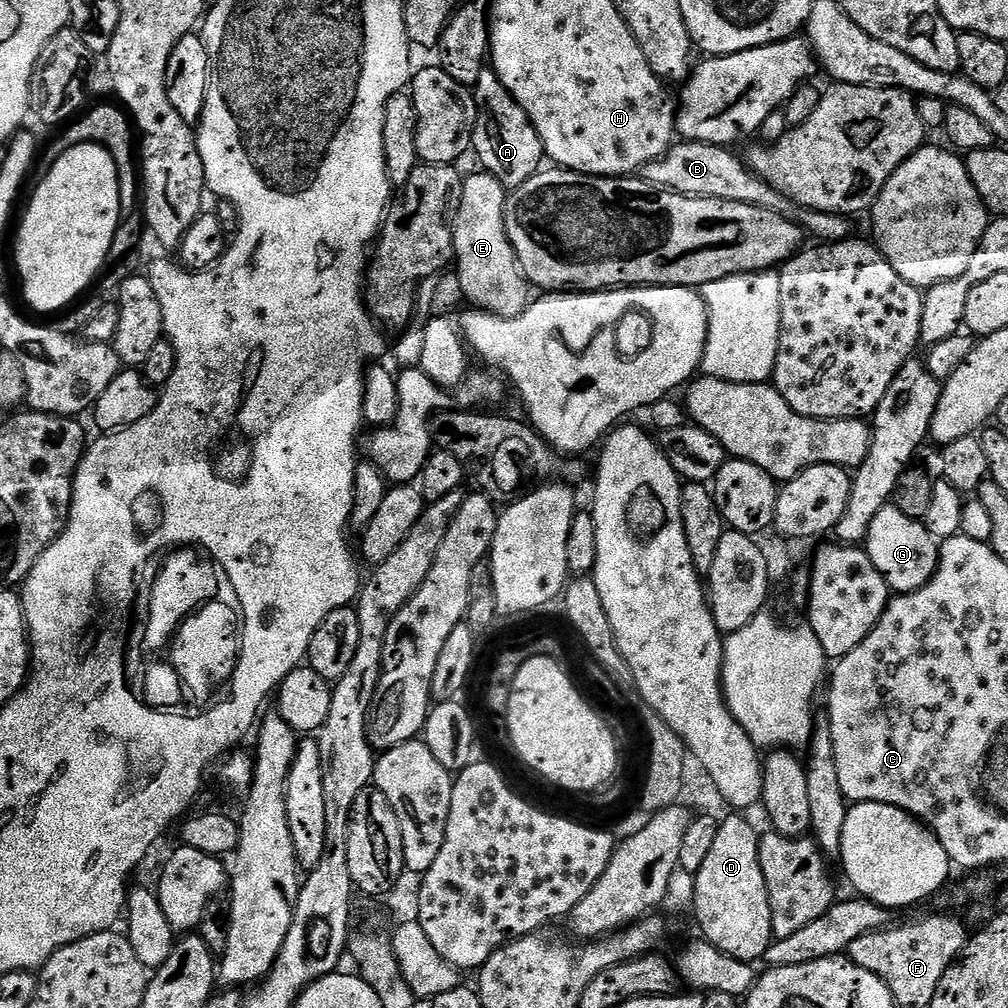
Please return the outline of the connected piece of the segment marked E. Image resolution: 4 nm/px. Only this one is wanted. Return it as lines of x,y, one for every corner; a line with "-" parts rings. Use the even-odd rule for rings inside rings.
476,170
473,176
465,175
460,189
460,207
454,213
452,225
452,250
454,253
454,269
460,279
460,292
469,300
473,309
492,312
495,316
517,316
522,314
530,303
530,285
520,271
520,263
516,261
514,246
506,234
504,221
504,201
506,189
490,173

